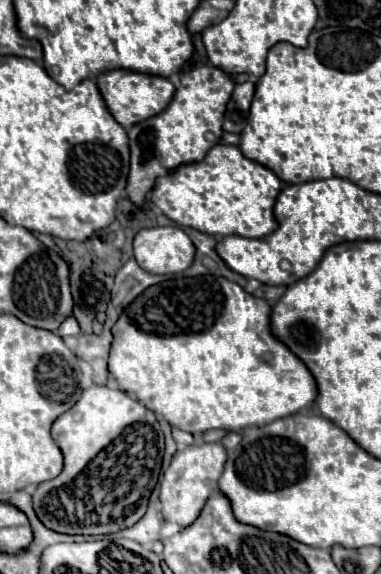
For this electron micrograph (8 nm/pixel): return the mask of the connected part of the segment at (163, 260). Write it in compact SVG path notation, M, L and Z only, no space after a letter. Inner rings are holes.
M155 226L137 232L133 254L149 274L175 274L191 266L195 246L179 226Z

